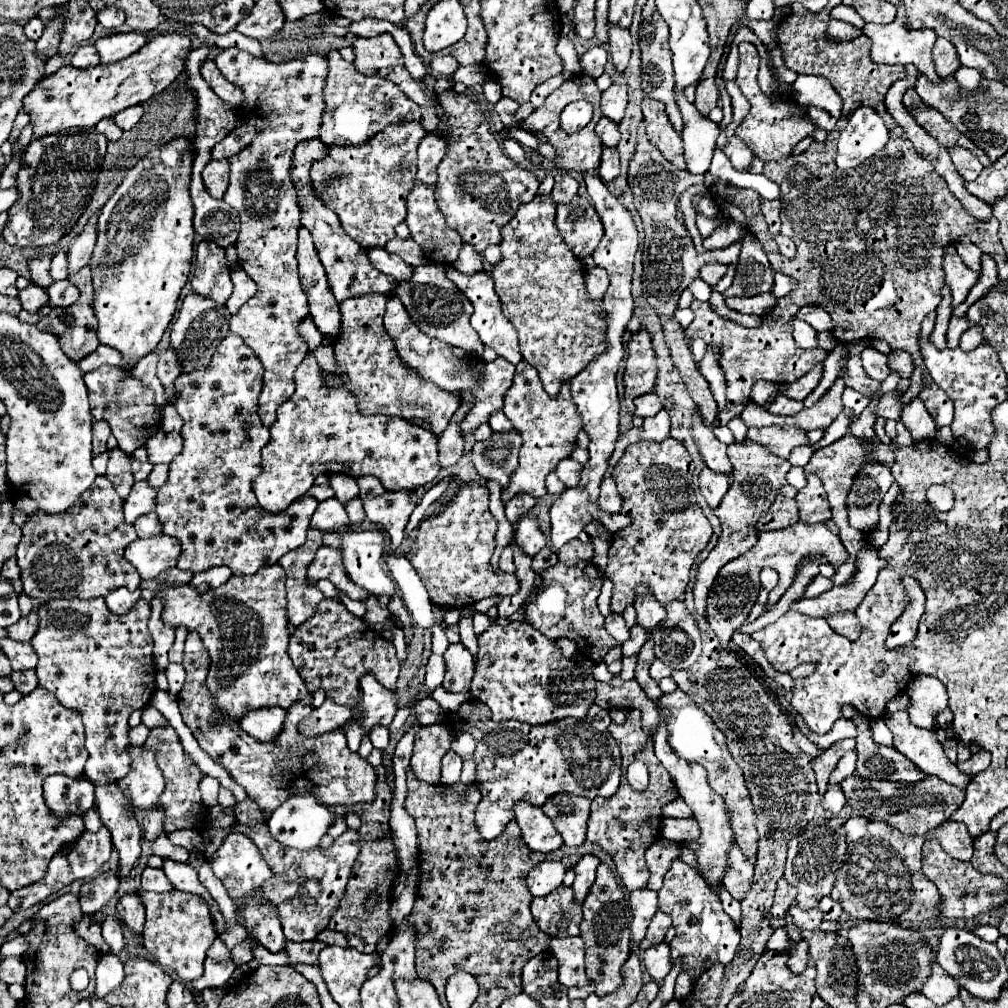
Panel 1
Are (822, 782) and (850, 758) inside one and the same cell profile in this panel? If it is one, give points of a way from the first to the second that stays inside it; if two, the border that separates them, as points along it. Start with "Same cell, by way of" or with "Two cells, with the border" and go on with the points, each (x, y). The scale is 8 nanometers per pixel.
Two cells, with the border (830, 785), (829, 776), (839, 763), (839, 760), (848, 751), (855, 751)

